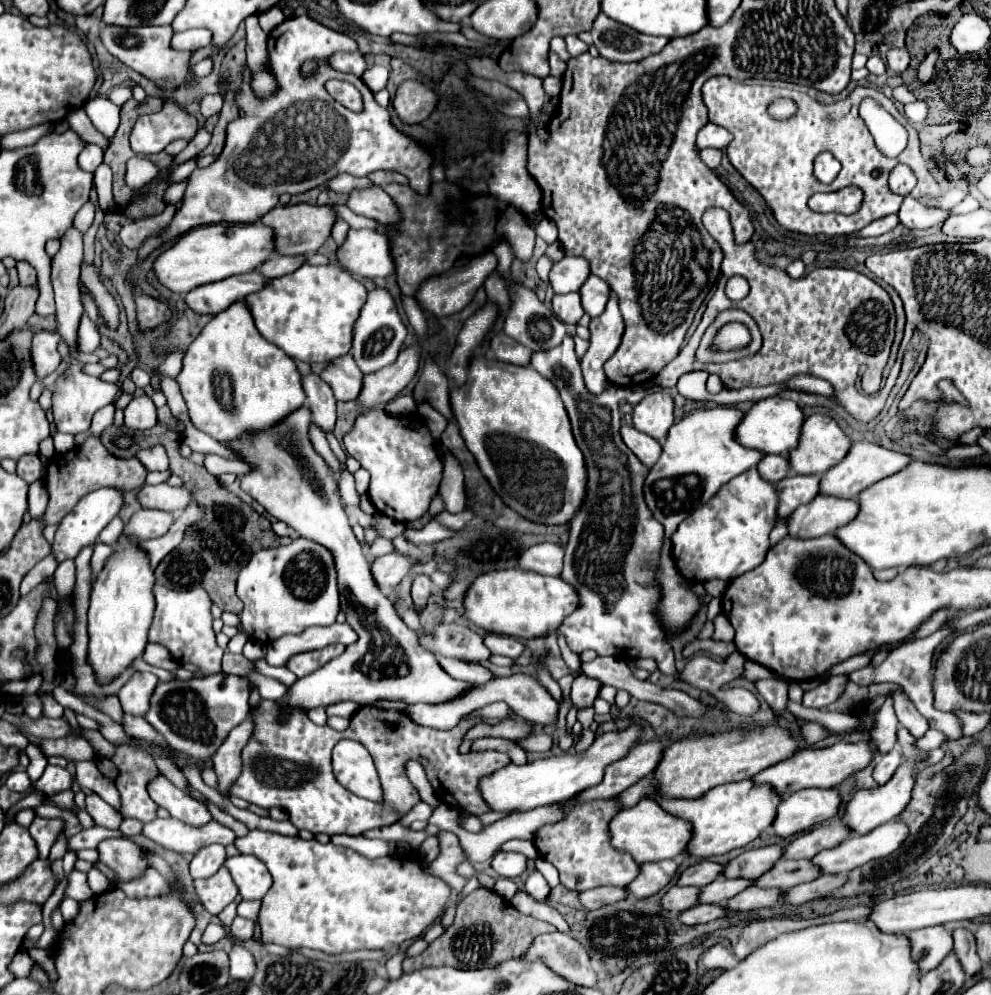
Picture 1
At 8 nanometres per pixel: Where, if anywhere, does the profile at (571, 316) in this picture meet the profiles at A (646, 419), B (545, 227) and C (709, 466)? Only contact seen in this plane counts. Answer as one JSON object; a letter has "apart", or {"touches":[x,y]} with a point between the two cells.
{"A":"apart","B":"apart","C":"apart"}

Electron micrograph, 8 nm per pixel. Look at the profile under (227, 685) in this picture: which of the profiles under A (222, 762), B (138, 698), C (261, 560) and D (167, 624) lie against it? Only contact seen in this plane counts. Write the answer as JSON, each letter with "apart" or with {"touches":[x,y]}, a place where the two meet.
{"A":{"touches":[235,726]},"B":{"touches":[151,698]},"C":"apart","D":{"touches":[210,673]}}

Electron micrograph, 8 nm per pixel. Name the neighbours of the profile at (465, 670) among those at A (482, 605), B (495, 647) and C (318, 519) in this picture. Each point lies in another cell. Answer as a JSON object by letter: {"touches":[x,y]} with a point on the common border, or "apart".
{"A":"apart","B":"apart","C":{"touches":[451,675]}}

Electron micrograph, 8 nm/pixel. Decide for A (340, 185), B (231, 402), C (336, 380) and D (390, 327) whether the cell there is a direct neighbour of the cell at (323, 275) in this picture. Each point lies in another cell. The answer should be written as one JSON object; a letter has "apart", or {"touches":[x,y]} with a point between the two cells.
{"A":"apart","B":{"touches":[262,335]},"C":{"touches":[339,356]},"D":{"touches":[357,320]}}

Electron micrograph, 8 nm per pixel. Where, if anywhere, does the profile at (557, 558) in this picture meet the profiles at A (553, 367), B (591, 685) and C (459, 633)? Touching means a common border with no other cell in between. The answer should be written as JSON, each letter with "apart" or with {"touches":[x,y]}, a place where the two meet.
{"A":{"touches":[563,559]},"B":"apart","C":"apart"}

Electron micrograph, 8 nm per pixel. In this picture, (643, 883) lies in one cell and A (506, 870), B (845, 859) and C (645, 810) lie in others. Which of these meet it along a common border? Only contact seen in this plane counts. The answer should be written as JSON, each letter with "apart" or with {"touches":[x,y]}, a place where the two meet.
{"A":"apart","B":"apart","C":{"touches":[659,860]}}

